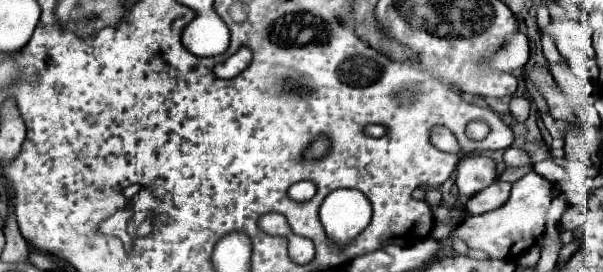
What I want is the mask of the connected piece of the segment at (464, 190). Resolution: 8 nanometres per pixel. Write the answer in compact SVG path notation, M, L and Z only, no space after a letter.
M486 155L462 157L457 165L456 187L460 197L474 197L496 181L496 163Z

